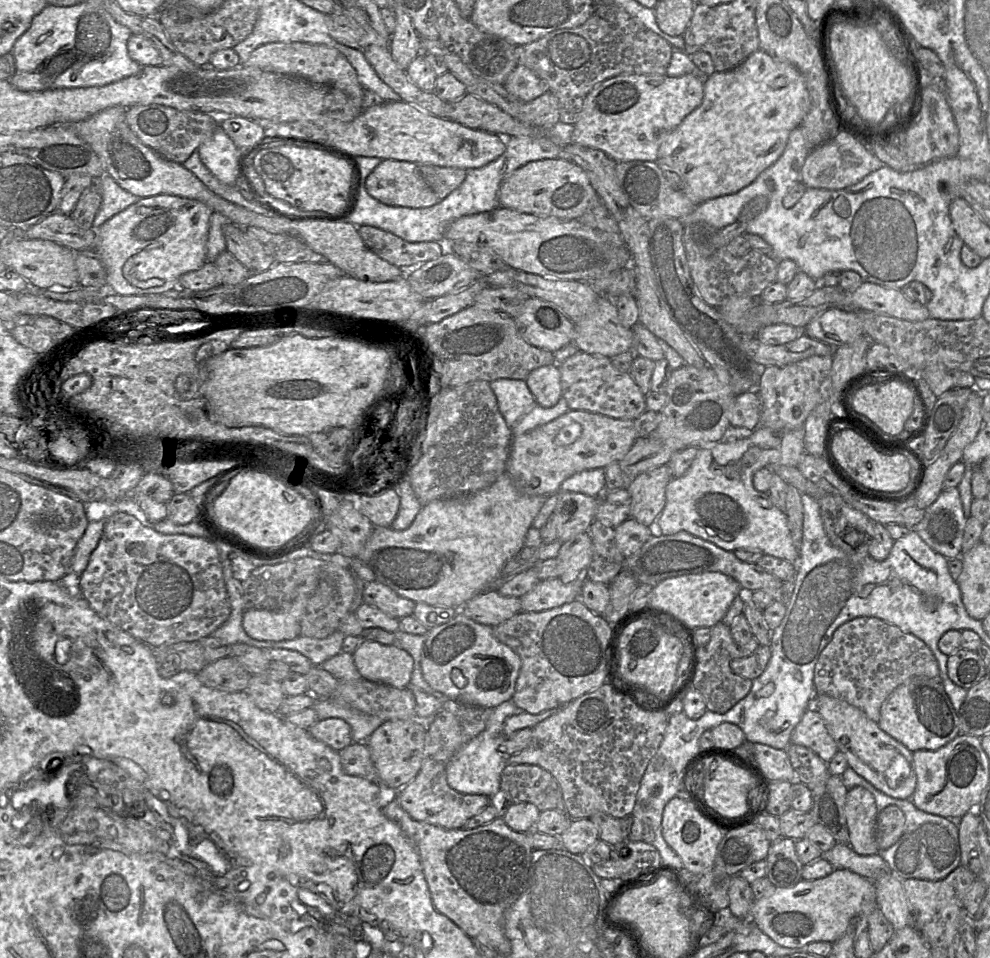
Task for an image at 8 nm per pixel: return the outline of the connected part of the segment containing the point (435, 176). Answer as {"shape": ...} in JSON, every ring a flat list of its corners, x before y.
{"shape":[[421,164,418,169,439,200,444,199,458,188,467,174,467,170,462,168,440,167,429,164]]}

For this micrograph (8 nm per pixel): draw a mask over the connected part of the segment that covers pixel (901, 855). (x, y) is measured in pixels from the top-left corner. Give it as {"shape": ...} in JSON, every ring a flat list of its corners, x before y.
{"shape":[[851,767,844,771,841,779,848,790,856,786,868,790,874,797,878,813,890,805,897,806,904,813,905,825,901,837,891,847,878,852,898,878,937,881,947,877,960,865,961,853,957,820,923,812,915,807,911,799,896,799,887,796,859,776]]}

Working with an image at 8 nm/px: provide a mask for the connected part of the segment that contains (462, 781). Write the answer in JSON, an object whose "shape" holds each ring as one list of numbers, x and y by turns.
{"shape":[[512,700,505,701,490,710,485,730,459,749,447,764,446,778,451,788,463,794,480,794,489,798,501,790,501,774,507,765,505,756,499,751,499,746,506,737,503,734,503,724,509,716,521,712,524,711,517,707]]}

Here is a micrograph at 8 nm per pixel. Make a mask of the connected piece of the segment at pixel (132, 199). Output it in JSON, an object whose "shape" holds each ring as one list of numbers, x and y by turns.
{"shape":[[107,174,103,175,102,177,92,177,92,178,101,178,101,196,102,196,101,207,93,221,93,225,92,225,93,230,99,229,105,222,107,222,113,216,122,212,129,206,135,204,140,199,138,196,135,196,129,193,128,191,124,190,123,188,121,188,114,181,114,179]]}

